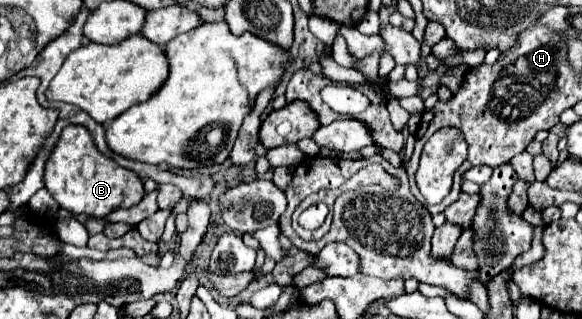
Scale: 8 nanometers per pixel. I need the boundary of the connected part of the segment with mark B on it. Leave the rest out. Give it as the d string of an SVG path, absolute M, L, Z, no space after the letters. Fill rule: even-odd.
M66 126L62 130L60 140L44 166L44 188L60 208L70 210L74 216L88 214L96 218L102 218L116 208L130 208L144 196L142 180L134 172L124 170L114 160L102 156L84 126Z

